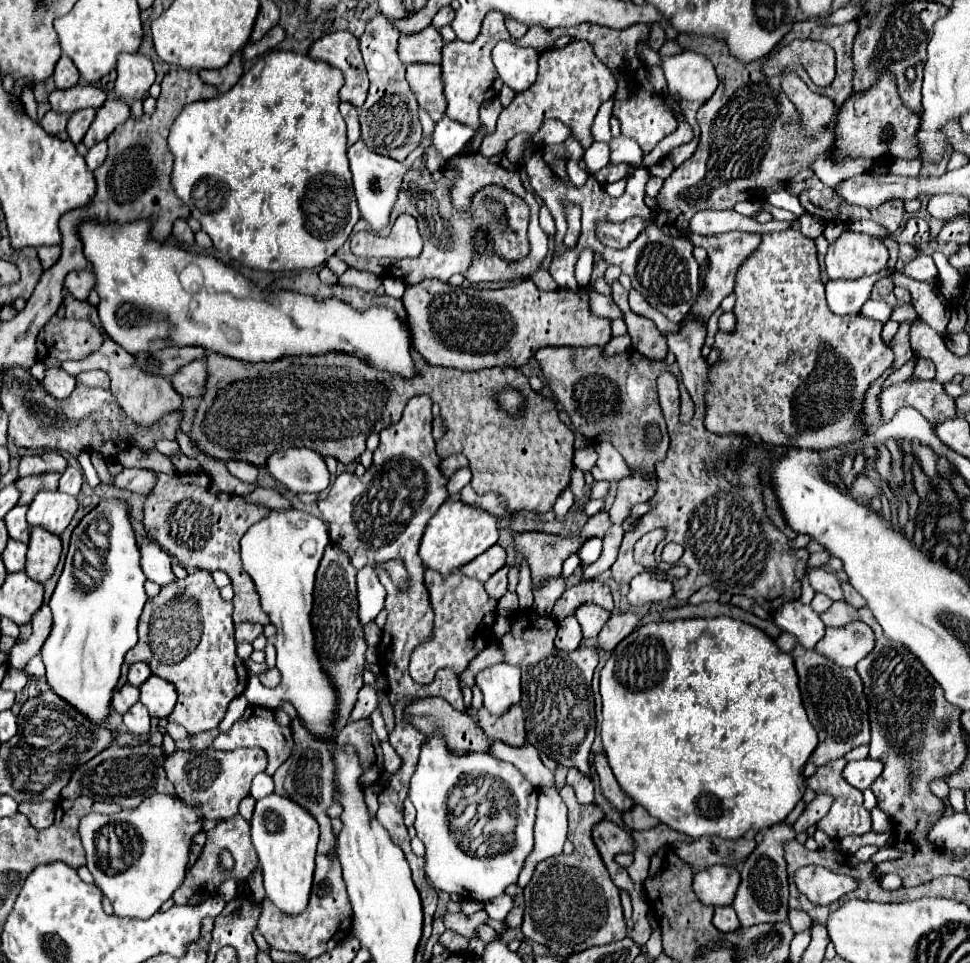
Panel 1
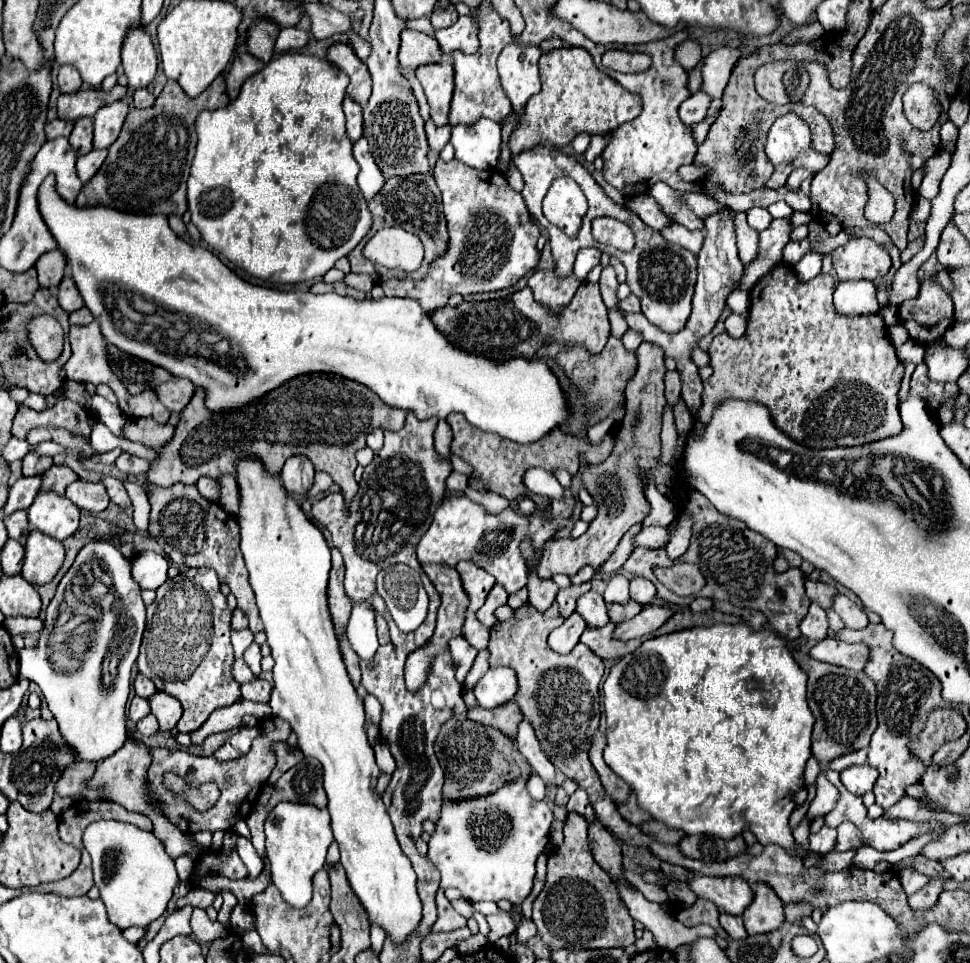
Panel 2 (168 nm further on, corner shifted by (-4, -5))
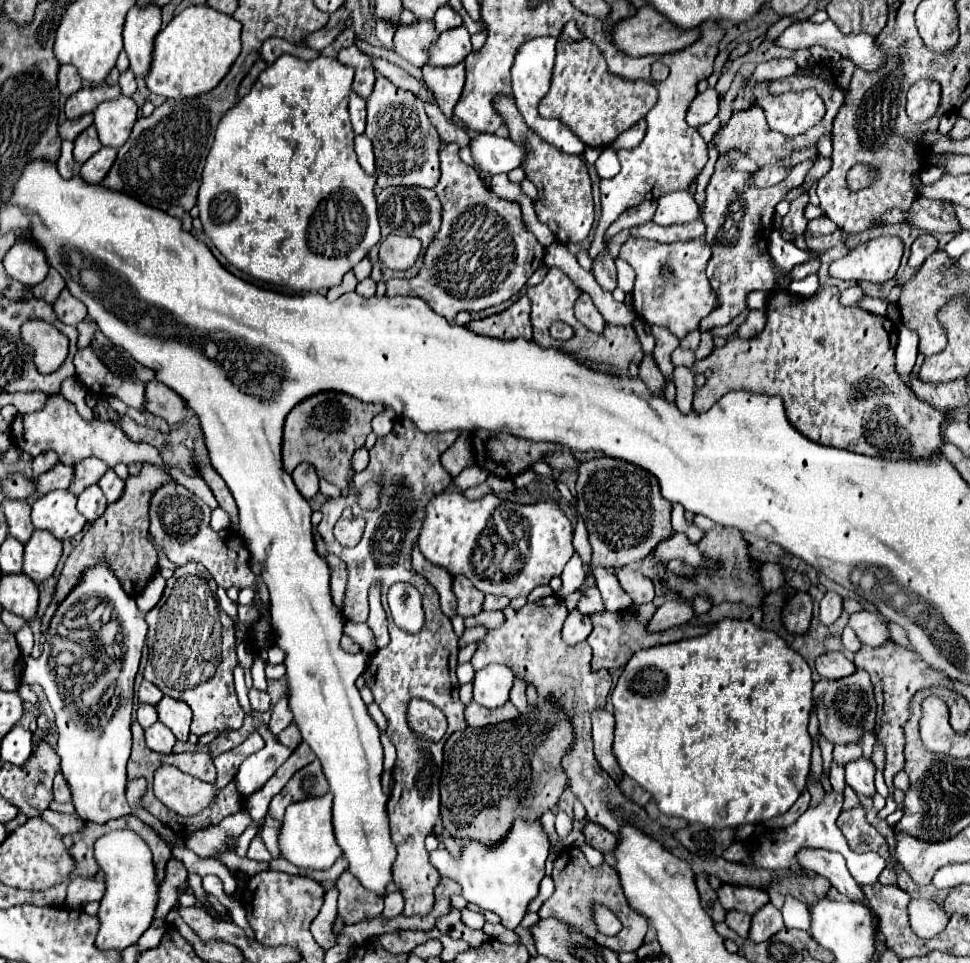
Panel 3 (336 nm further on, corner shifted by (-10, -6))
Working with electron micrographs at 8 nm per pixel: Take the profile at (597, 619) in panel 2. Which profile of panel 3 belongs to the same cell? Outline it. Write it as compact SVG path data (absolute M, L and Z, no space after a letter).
M588 587L584 591L582 601L578 603L578 611L584 615L592 615L592 613L604 613L606 607L602 605L602 597L598 593L598 587Z

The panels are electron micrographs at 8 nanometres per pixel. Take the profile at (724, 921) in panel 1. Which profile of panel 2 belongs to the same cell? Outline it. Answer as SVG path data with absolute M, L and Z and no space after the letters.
M720 914L720 924L722 928L728 932L730 938L734 940L742 940L746 938L746 930L744 930L744 924L742 924L742 916L732 916L732 914Z

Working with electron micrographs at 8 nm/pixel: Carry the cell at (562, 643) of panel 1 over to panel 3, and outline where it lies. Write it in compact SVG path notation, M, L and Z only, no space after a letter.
M578 609L570 611L564 627L562 627L562 639L566 641L566 645L576 645L580 641L584 641L592 631L592 623L588 615L582 615Z

